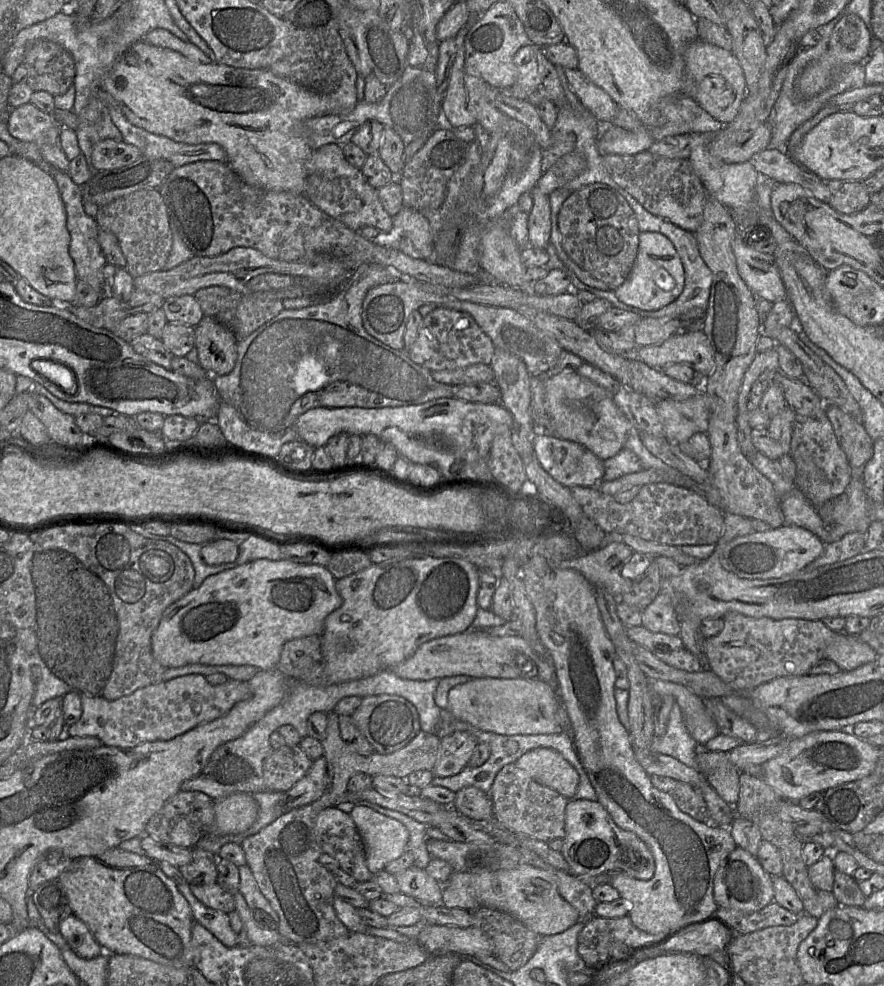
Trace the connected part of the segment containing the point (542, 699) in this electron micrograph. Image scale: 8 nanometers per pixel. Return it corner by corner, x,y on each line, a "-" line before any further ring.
474,678
450,689
449,713
473,727
500,735
552,734
563,731
557,721
558,697
553,687
541,680
525,678

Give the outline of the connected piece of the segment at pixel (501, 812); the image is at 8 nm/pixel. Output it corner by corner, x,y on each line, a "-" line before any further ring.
515,763
505,765
495,776
489,796
494,818
507,829
548,842
565,836
565,812
568,798
544,786

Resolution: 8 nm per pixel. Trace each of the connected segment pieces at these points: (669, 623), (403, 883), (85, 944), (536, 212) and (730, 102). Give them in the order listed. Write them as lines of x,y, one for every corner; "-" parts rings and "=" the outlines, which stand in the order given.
662,591
642,611
642,625
655,633
679,636
681,627
678,611
667,592
=
412,866
395,874
401,893
417,899
422,904
443,905
444,885
429,876
424,869
=
73,914
61,922
59,933
79,957
91,959
104,951
87,925
=
535,187
530,191
532,207
528,215
528,245
546,249
551,235
551,208
549,195
=
696,40
685,49
684,60
687,79
683,93
724,125
732,122
746,95
744,72
736,56
732,51

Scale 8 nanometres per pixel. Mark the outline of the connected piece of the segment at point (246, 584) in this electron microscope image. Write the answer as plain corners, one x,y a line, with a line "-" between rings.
266,559
255,560
233,569
229,569
206,578
200,587
192,589
184,597
173,603
164,612
161,621
152,635
152,654
155,660
164,668
177,668
188,664
202,664
209,666
253,666
261,671
276,668
284,645
292,640
308,636
320,636
324,629
326,617
338,609
342,598
335,587
336,579
326,567
310,564
297,564
287,560
271,561

